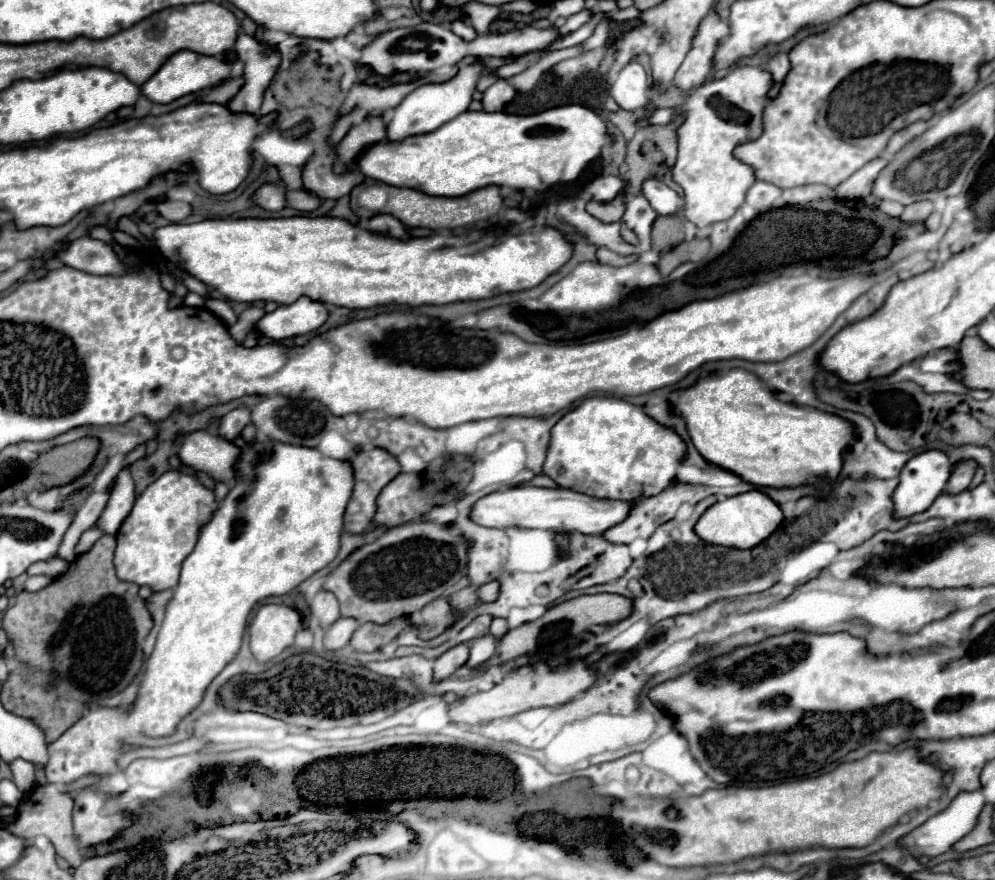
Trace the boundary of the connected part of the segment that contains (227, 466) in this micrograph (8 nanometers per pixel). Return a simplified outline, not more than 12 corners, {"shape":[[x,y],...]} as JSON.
{"shape":[[208,431],[178,435],[174,441],[184,465],[232,479],[240,449]]}

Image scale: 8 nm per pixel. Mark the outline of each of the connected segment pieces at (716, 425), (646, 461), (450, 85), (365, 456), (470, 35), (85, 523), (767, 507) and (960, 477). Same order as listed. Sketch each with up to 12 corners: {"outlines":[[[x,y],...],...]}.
{"outlines":[[[746,369],[672,411],[708,463],[756,487],[836,479],[850,421]],[[590,397],[550,429],[542,473],[632,503],[666,489],[682,439]],[[464,65],[394,107],[388,141],[430,133],[464,113],[486,65]],[[386,449],[350,451],[356,483],[344,531],[370,527],[380,491],[402,473]],[[452,21],[450,31],[464,41],[478,37],[472,25],[464,21]],[[110,489],[92,491],[64,533],[58,557],[74,561],[80,535],[96,525]],[[758,489],[726,497],[696,523],[702,541],[752,549],[784,521]],[[974,459],[958,463],[948,479],[946,491],[968,489],[974,477]]]}

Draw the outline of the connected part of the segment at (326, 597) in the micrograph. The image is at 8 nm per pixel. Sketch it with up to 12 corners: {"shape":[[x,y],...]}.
{"shape":[[318,591],[310,611],[324,629],[340,617],[330,591]]}

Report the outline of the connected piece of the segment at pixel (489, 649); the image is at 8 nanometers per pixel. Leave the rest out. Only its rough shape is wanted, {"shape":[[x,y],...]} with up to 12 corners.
{"shape":[[496,637],[472,639],[468,665],[488,661],[496,651]]}

